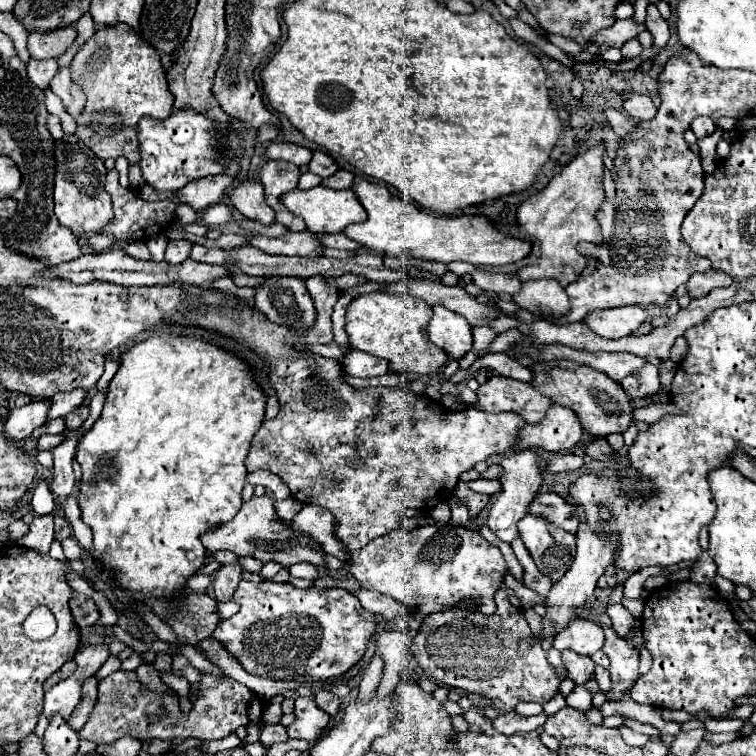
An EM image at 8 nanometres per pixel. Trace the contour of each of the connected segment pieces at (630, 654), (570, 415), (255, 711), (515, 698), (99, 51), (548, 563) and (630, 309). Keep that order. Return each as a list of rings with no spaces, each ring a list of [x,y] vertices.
[[[596,622],[606,636],[606,642],[602,646],[602,650],[608,654],[610,658],[610,678],[612,678],[612,690],[606,692],[608,700],[620,700],[622,694],[626,690],[630,690],[634,686],[634,682],[638,680],[638,652],[634,648],[628,646],[626,640],[618,638],[618,634],[614,634],[612,626],[604,626],[600,622]]]
[[[552,404],[542,422],[526,424],[520,429],[520,444],[514,450],[542,448],[546,452],[560,452],[572,448],[582,438],[582,426],[572,410]]]
[[[118,670],[98,686],[98,702],[88,718],[88,722],[80,730],[82,740],[90,740],[96,744],[112,744],[118,738],[130,734],[136,740],[172,740],[172,738],[198,738],[198,740],[214,740],[230,736],[238,726],[252,726],[262,722],[264,702],[244,684],[222,676],[216,678],[212,674],[202,672],[196,684],[190,684],[198,696],[192,700],[190,712],[182,712],[180,696],[174,692],[154,692],[146,688],[132,674]]]
[[[498,590],[494,600],[494,614],[450,608],[426,616],[408,652],[414,654],[420,668],[438,684],[496,698],[494,706],[502,712],[514,710],[518,702],[546,704],[558,692],[560,680],[540,644],[532,646],[524,656],[518,654],[518,642],[530,636],[530,628],[522,610],[508,602],[504,590]]]
[[[102,26],[78,50],[70,64],[70,72],[74,82],[88,96],[82,116],[76,118],[78,140],[104,160],[126,156],[130,162],[138,162],[138,120],[142,116],[166,118],[174,104],[160,54],[142,40],[132,26]]]
[[[524,516],[518,530],[542,574],[550,580],[566,574],[576,554],[576,534],[550,524],[544,516]]]
[[[624,306],[624,308],[608,308],[590,312],[584,322],[602,338],[622,338],[634,334],[642,322],[646,322],[648,314],[642,306]]]

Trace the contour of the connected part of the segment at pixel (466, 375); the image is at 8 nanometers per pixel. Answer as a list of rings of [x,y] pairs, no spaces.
[[[488,353],[477,359],[468,369],[459,369],[459,371],[450,378],[450,381],[457,384],[465,379],[470,379],[475,377],[476,371],[483,368],[492,368],[495,373],[526,383],[530,383],[532,379],[532,373],[527,367],[523,367],[505,353]]]

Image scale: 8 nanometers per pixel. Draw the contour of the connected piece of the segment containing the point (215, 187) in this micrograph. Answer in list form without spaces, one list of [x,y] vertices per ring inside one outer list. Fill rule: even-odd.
[[[218,174],[218,176],[206,176],[200,180],[194,180],[194,182],[186,184],[178,194],[180,194],[182,202],[188,202],[190,206],[194,206],[200,212],[200,210],[206,210],[208,206],[220,202],[224,192],[232,186],[234,186],[232,176]]]

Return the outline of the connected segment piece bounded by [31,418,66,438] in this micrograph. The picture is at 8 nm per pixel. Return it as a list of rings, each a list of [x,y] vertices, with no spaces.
[[[56,418],[49,422],[47,425],[41,426],[35,429],[32,433],[32,437],[38,438],[43,434],[59,434],[66,429],[64,418]]]

